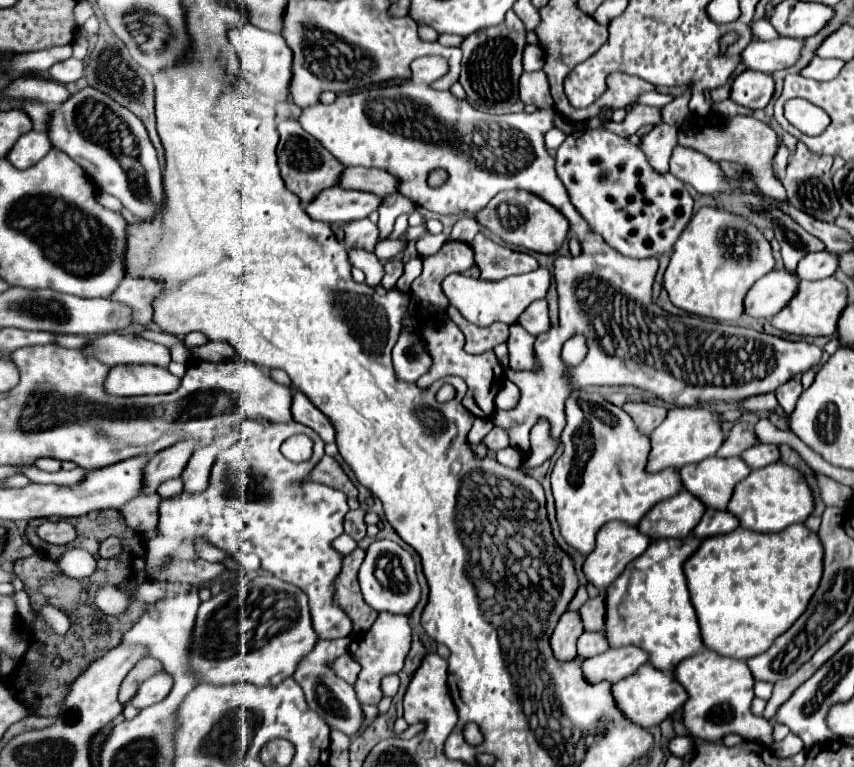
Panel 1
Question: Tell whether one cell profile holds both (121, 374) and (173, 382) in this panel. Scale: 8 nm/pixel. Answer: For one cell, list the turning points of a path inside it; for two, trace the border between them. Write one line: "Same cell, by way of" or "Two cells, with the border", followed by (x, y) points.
Same cell, by way of (130, 382)

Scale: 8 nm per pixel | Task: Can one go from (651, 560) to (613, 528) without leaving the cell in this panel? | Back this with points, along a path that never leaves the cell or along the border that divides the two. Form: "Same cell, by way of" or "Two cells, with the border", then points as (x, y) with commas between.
Two cells, with the border (606, 590), (623, 574), (624, 569), (634, 559), (640, 558), (640, 555), (643, 555), (644, 551), (648, 550), (651, 540)

